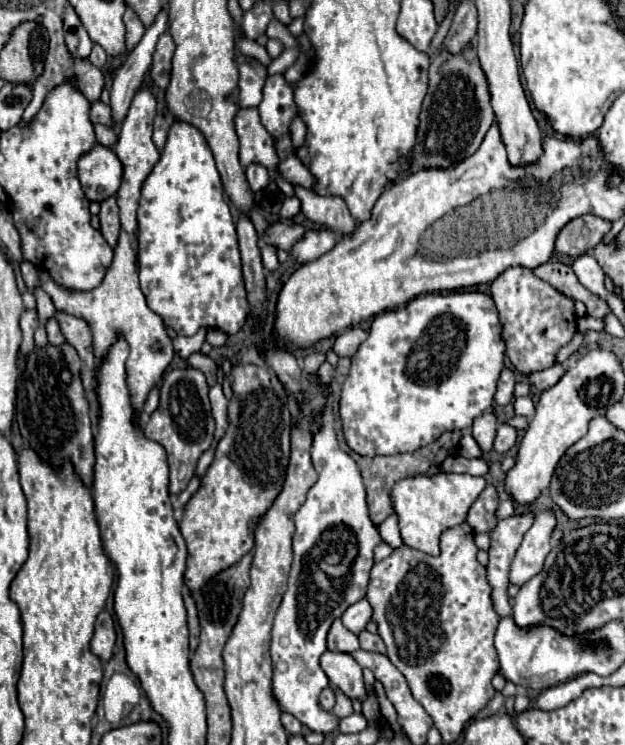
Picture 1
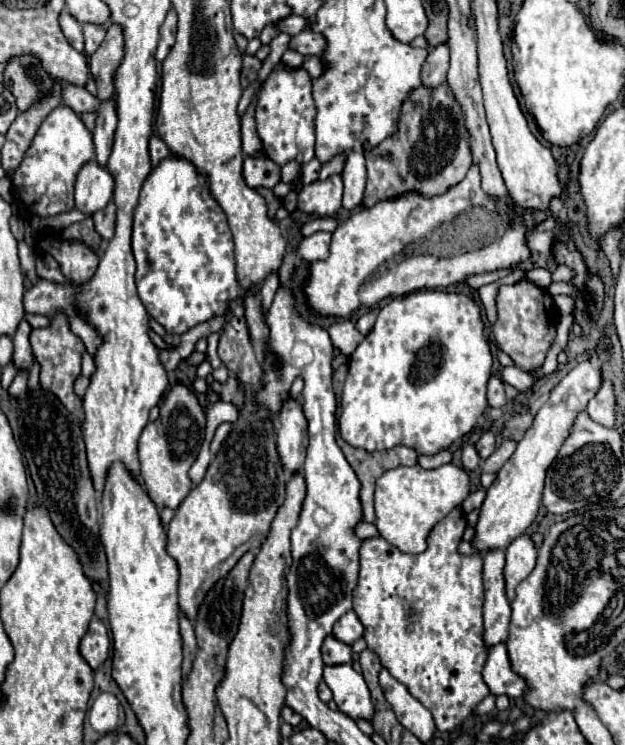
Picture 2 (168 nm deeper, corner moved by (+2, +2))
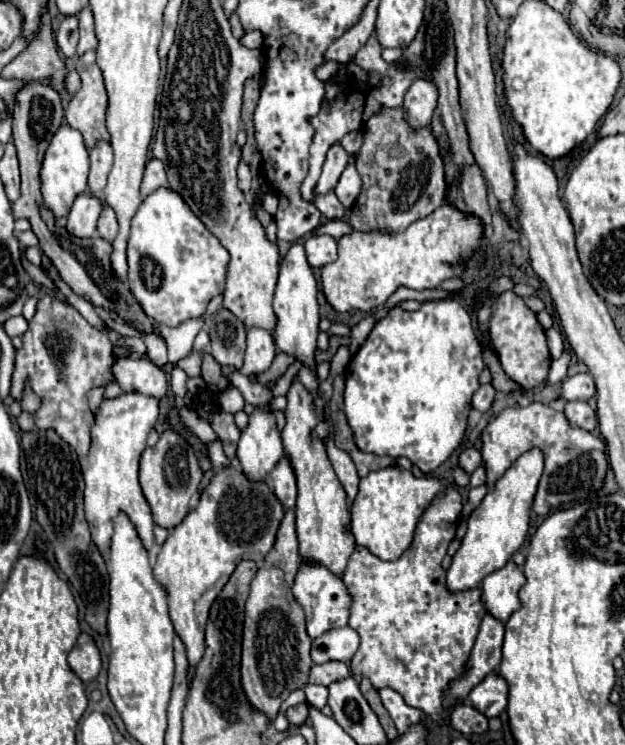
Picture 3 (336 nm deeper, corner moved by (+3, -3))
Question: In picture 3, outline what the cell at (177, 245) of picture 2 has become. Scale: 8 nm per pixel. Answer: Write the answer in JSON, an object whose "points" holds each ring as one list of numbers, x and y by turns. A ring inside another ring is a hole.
{"points":[[160,188,148,198,144,198,136,216,132,218,132,230,128,238,128,284,136,300,142,304,144,312,152,316,158,324,166,324,174,328,184,320,200,318,208,302,216,294,224,292,228,260,230,256,226,248,192,214,192,210,184,204,180,194,168,188]]}

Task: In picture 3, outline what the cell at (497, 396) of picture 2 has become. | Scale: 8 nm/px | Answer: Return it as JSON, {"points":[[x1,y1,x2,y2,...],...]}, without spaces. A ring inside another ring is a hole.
{"points":[[482,384,474,394,472,394,472,408,478,412,488,412,492,402,496,398,496,390,492,384]]}

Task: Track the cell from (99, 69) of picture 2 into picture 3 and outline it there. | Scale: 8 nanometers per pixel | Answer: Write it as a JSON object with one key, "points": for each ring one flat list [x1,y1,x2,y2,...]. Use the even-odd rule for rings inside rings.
{"points":[[84,52,84,56,78,58,76,64,76,72,80,74,82,80,82,88,70,98,68,106,66,106,66,124,70,128,76,128,82,136,84,136,84,144,88,150,92,150,96,146,96,142,100,140,108,140,108,132,106,132,106,106,108,106,108,98,106,98,106,88,104,88,104,80,102,80,102,72,96,66,96,52]]}

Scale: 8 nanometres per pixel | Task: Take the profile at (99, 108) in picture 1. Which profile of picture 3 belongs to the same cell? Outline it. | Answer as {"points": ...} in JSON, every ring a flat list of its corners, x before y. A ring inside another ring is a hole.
{"points":[[48,4,42,6,40,12,40,28,22,56,16,56,8,66,2,70,4,79,42,80,52,76,52,86,62,92,62,82,66,76,64,60,58,56,56,42,52,38,50,28,50,14]]}

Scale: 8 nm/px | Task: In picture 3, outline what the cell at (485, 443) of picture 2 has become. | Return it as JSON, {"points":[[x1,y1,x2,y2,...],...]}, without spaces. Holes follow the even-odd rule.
{"points":[[466,448,462,454,460,454,460,468,468,474,472,474,480,464,482,464,482,454,474,448]]}

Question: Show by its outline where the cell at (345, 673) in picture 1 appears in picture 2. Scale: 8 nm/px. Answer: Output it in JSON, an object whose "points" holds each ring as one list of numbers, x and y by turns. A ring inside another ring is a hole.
{"points":[[351,663,327,665,323,669,323,681,333,691,333,699,345,715,351,719,371,719,373,703,367,683,361,673,353,669]]}

